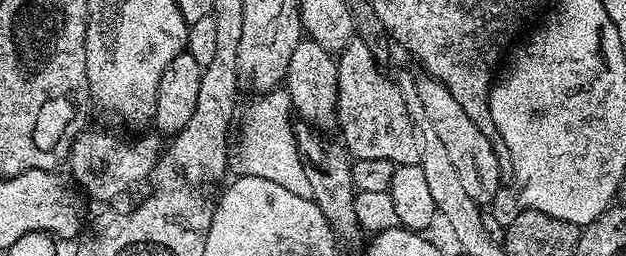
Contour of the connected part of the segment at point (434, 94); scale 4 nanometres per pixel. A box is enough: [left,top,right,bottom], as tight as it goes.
[417,77,504,205]

